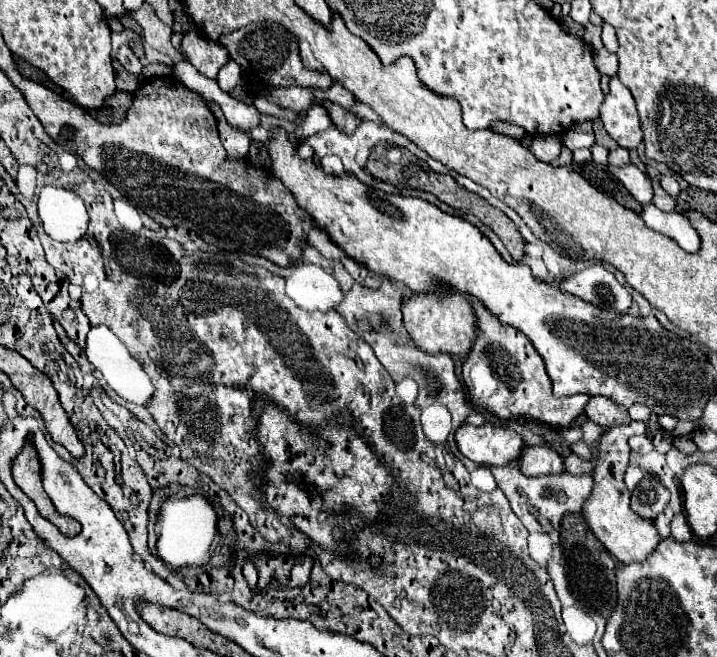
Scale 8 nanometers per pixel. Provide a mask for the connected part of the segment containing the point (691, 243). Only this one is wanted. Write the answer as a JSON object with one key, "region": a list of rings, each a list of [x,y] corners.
{"region":[[[645,205],[641,219],[653,229],[659,231],[671,239],[675,239],[681,249],[693,253],[701,247],[701,239],[697,235],[697,231],[691,227],[689,219],[679,215],[679,213],[665,213],[661,209],[657,209],[655,205]]]}

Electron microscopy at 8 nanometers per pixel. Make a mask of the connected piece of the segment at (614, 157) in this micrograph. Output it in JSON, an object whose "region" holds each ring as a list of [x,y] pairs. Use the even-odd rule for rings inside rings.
{"region":[[[617,147],[617,149],[609,151],[609,159],[607,159],[607,163],[611,163],[611,165],[629,165],[629,163],[631,163],[631,159],[629,159],[629,151],[623,149],[623,147]]]}

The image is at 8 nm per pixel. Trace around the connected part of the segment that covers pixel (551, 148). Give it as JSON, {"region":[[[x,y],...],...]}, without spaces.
{"region":[[[537,135],[531,143],[531,151],[541,161],[551,163],[559,155],[559,139],[553,135]]]}

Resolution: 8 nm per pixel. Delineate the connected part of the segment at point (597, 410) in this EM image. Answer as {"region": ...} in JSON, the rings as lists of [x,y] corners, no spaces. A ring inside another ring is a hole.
{"region":[[[591,397],[587,409],[585,409],[585,415],[601,425],[603,429],[609,429],[609,427],[617,427],[617,425],[625,425],[631,421],[629,417],[629,411],[627,407],[621,407],[621,405],[615,405],[611,399],[607,397]]]}

